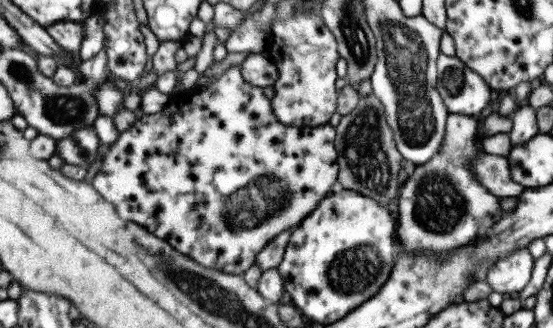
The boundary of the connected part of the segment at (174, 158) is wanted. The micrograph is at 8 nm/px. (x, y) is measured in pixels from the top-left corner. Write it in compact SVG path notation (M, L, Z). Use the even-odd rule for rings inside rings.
M231 66L219 77L215 78L208 88L193 91L184 90L178 95L171 96L167 105L154 114L142 114L119 136L119 141L111 148L106 149L102 166L92 179L97 191L104 198L116 206L119 215L130 222L140 224L159 239L165 240L171 248L176 248L180 255L189 257L202 267L224 272L225 274L243 275L244 272L255 263L255 255L266 243L269 243L282 231L292 229L311 213L311 210L330 193L337 184L338 165L334 148L334 127L326 123L317 127L293 127L279 123L273 115L270 99L263 96L262 88L249 85L243 81L240 69Z

